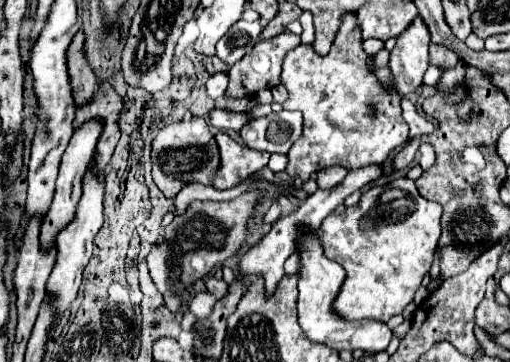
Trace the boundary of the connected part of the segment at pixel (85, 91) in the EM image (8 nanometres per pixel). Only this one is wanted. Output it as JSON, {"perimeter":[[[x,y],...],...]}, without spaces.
{"perimeter":[[[79,31],[67,49],[67,67],[71,71],[71,85],[75,87],[75,103],[83,105],[97,89],[97,79],[91,63],[85,57],[85,33]]]}

